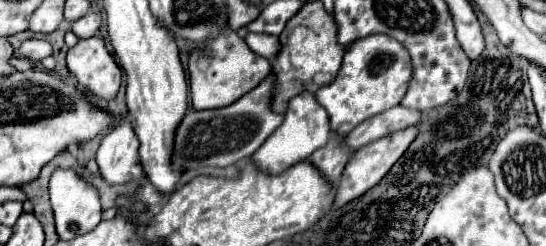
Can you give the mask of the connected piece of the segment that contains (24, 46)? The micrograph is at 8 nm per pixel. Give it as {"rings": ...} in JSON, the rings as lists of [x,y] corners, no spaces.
{"rings":[[[29,39],[29,41],[23,41],[17,49],[17,55],[19,57],[25,57],[33,63],[39,63],[43,57],[49,57],[51,55],[51,45],[47,41],[39,41],[39,39]]]}

